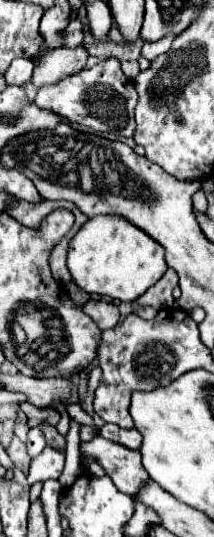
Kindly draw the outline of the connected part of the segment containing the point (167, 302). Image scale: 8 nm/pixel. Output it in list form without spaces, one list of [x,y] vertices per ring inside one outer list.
[[[167,269],[165,275],[145,291],[145,295],[141,295],[137,301],[133,301],[133,307],[137,305],[153,305],[155,309],[165,309],[165,307],[171,307],[175,303],[175,299],[171,297],[171,291],[177,287],[179,283],[179,277],[177,277],[177,271],[173,269]]]

